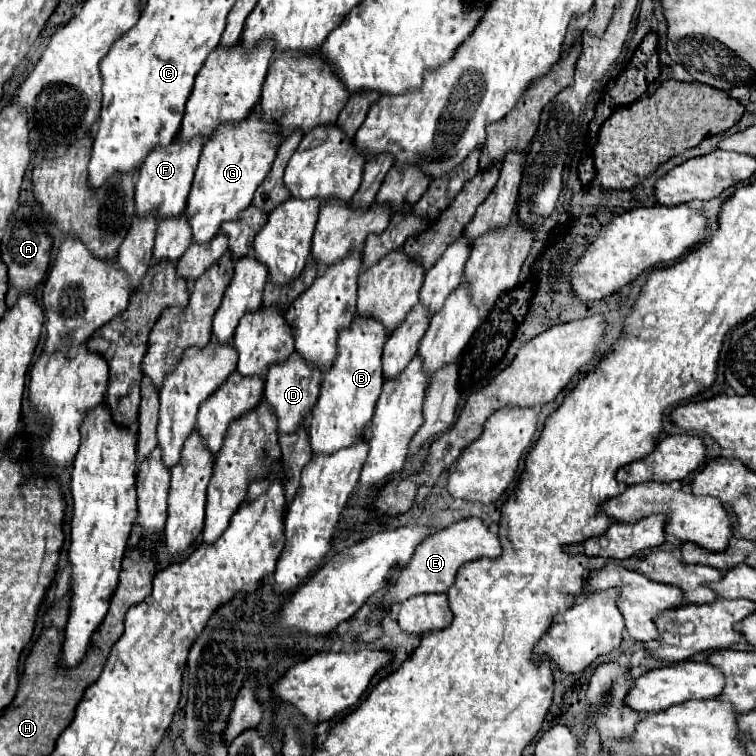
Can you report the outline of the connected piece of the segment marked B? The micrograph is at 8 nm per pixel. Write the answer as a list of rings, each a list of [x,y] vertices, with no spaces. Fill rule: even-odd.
[[[354,316],[352,324],[340,330],[336,340],[336,358],[324,374],[320,396],[312,408],[310,418],[310,444],[312,452],[332,454],[340,448],[352,446],[374,414],[376,400],[382,390],[382,346],[386,342],[386,328],[372,316]]]

